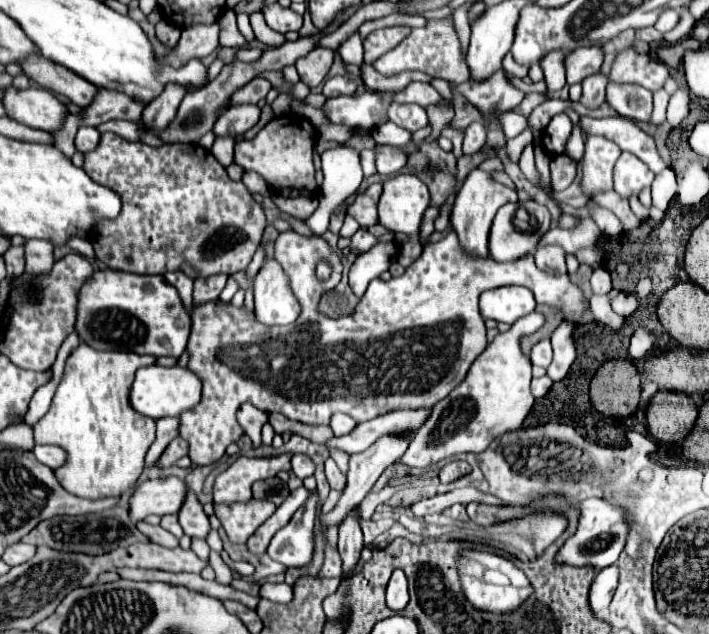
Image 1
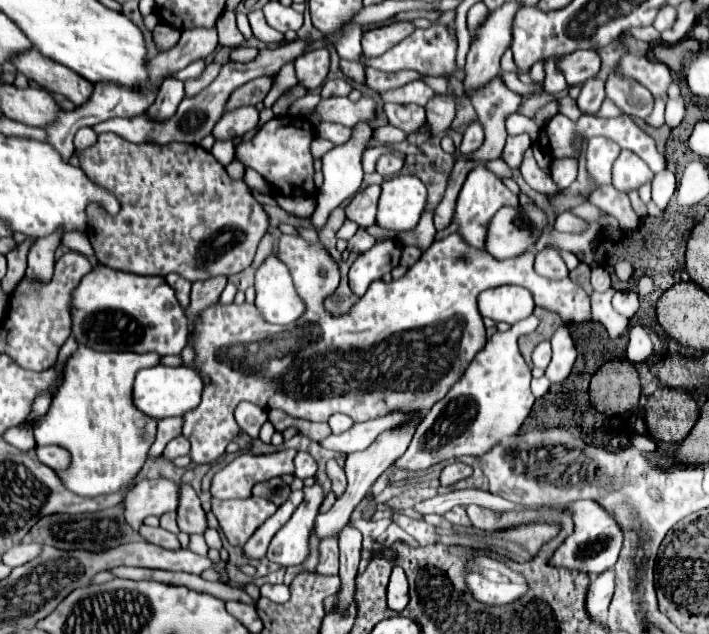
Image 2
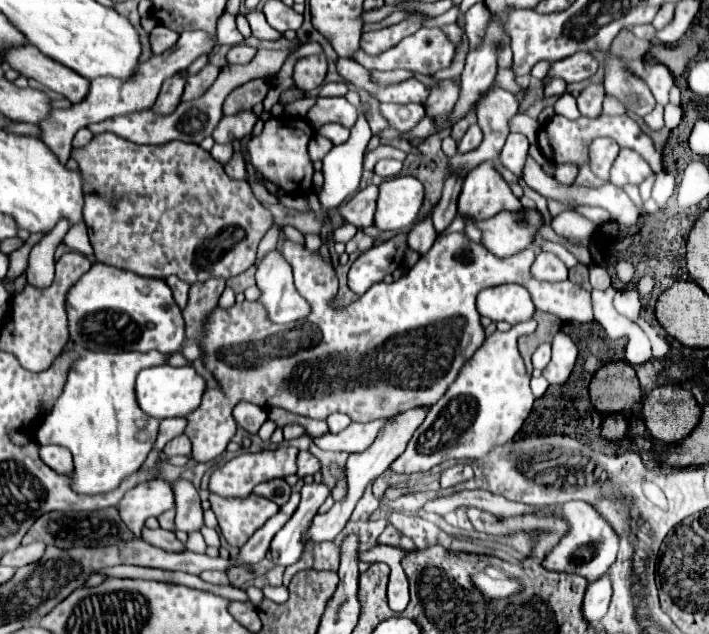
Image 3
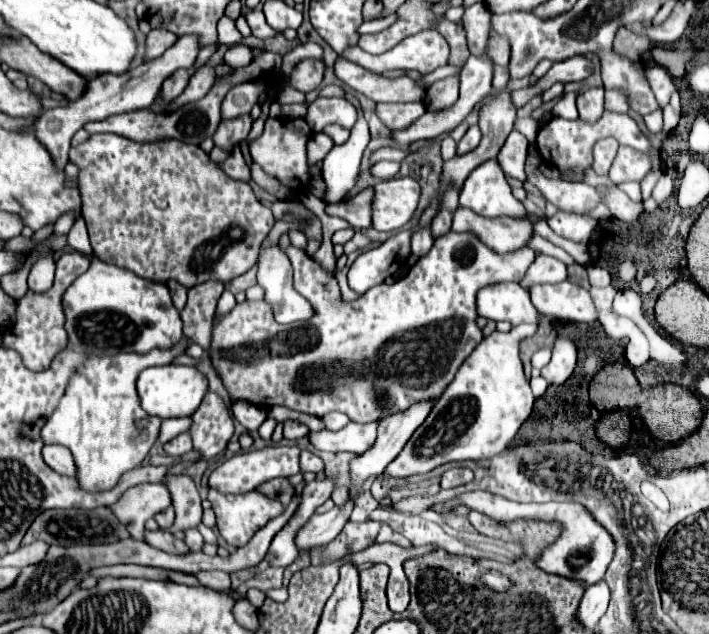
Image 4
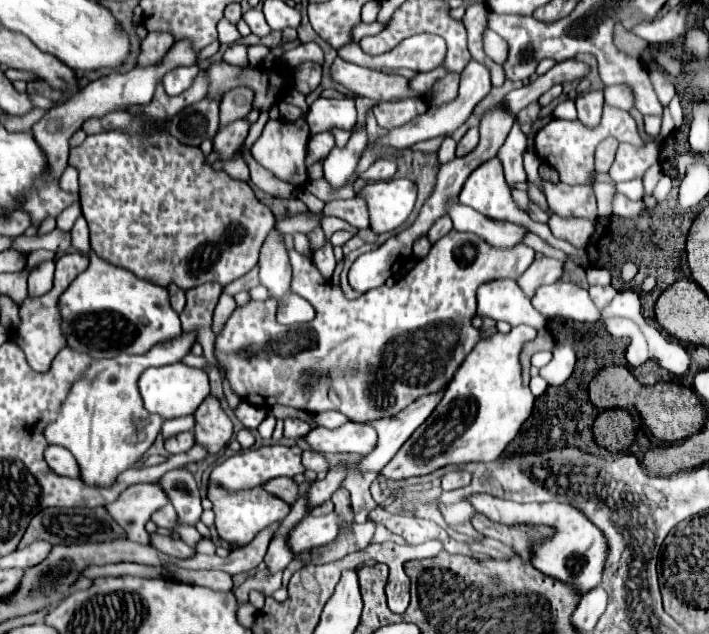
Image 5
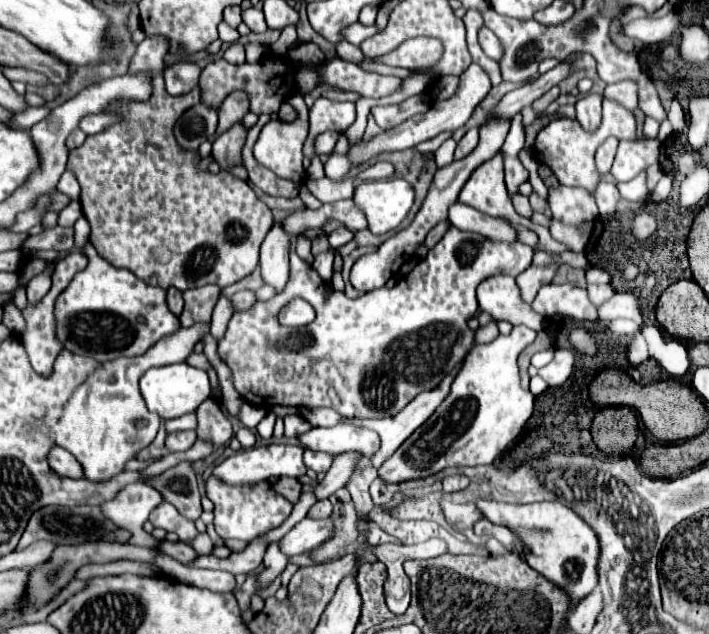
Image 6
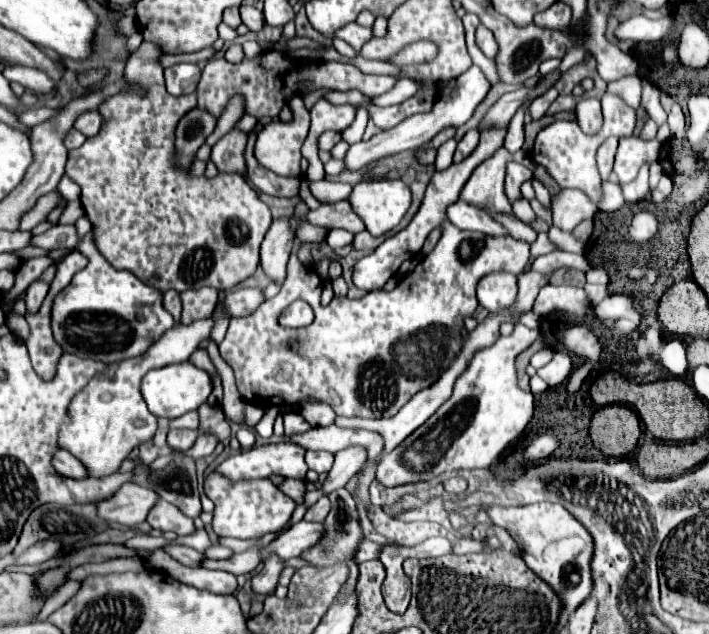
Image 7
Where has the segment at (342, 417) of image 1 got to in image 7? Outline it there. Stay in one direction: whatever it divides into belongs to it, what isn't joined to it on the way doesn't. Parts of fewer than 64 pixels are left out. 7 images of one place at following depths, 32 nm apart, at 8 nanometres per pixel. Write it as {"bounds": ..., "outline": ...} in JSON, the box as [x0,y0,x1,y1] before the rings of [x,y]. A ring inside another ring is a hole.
{"bounds":[300,402,336,426],"outline":[[[318,402],[300,404],[300,414],[310,426],[332,426],[336,420],[336,412],[328,404]]]}

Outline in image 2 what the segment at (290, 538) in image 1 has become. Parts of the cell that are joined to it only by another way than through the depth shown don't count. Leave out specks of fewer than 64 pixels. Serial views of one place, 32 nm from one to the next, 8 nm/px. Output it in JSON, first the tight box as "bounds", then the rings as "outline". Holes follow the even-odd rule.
{"bounds":[266,484,324,568],"outline":[[[314,484],[312,488],[304,486],[304,502],[298,506],[292,518],[276,532],[276,536],[270,542],[266,556],[272,562],[278,562],[284,568],[288,568],[308,560],[310,534],[322,500],[324,500],[324,492],[318,484]]]}

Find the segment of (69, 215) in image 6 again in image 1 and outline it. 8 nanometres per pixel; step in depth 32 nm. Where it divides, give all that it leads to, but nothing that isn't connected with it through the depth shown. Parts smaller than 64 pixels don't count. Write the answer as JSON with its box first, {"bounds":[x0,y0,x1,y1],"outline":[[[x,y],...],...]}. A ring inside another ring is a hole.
{"bounds":[24,240,54,274],"outline":[[[26,240],[24,258],[28,274],[44,274],[54,264],[52,246],[46,244],[46,240]]]}

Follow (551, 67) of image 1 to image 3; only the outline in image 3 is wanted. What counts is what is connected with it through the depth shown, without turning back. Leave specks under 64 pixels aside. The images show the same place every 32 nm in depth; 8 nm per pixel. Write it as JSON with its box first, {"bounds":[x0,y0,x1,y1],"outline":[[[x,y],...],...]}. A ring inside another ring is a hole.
{"bounds":[544,78,566,96],"outline":[[[550,78],[544,86],[544,96],[560,96],[566,92],[566,82],[560,78]]]}

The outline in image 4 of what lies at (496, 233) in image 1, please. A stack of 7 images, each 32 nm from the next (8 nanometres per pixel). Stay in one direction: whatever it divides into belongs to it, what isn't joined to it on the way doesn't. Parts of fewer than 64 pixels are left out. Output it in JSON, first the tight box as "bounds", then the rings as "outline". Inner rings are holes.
{"bounds":[474,214,538,254],"outline":[[[528,214],[526,218],[476,218],[474,230],[490,250],[496,250],[498,254],[508,254],[520,250],[522,246],[528,246],[536,222],[538,218],[534,214]]]}

